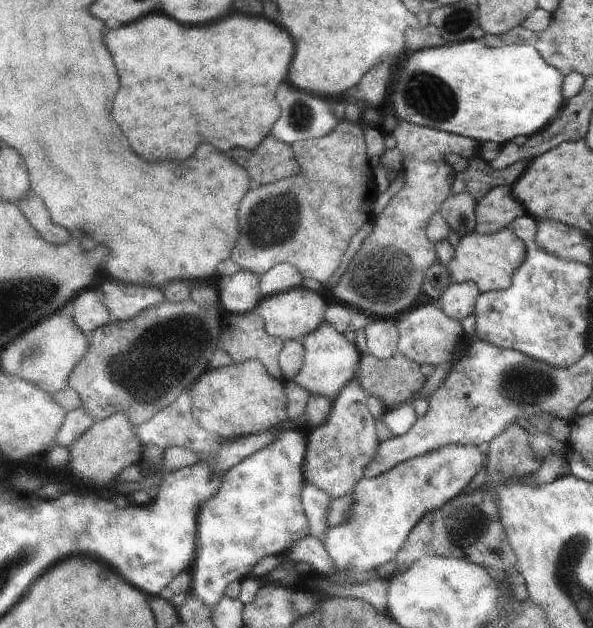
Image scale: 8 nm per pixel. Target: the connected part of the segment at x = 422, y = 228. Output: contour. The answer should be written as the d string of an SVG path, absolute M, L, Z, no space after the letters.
M399 120L391 134L395 147L401 153L401 171L404 176L402 189L391 197L385 209L375 217L370 235L361 248L350 255L350 263L333 291L331 298L352 311L367 317L401 317L403 313L421 305L421 293L425 293L425 277L440 261L437 258L437 242L427 237L429 221L452 195L457 180L457 169L446 161L448 155L463 158L481 156L482 143L472 138L451 134L428 126L417 126Z

